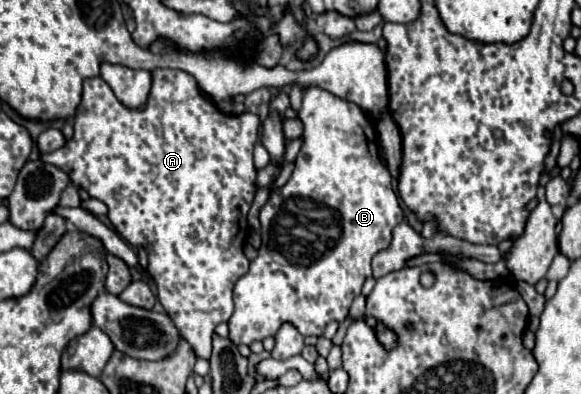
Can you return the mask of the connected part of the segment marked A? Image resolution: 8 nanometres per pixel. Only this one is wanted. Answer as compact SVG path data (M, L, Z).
M155 69L145 109L127 109L101 77L93 77L83 83L83 99L73 121L73 137L61 149L41 155L41 159L63 169L73 183L103 201L109 207L113 227L127 243L147 249L147 269L155 279L161 305L191 343L195 355L209 359L215 327L233 315L233 285L249 269L243 243L247 239L247 211L255 197L253 147L259 137L259 117L253 113L225 115L189 73Z

